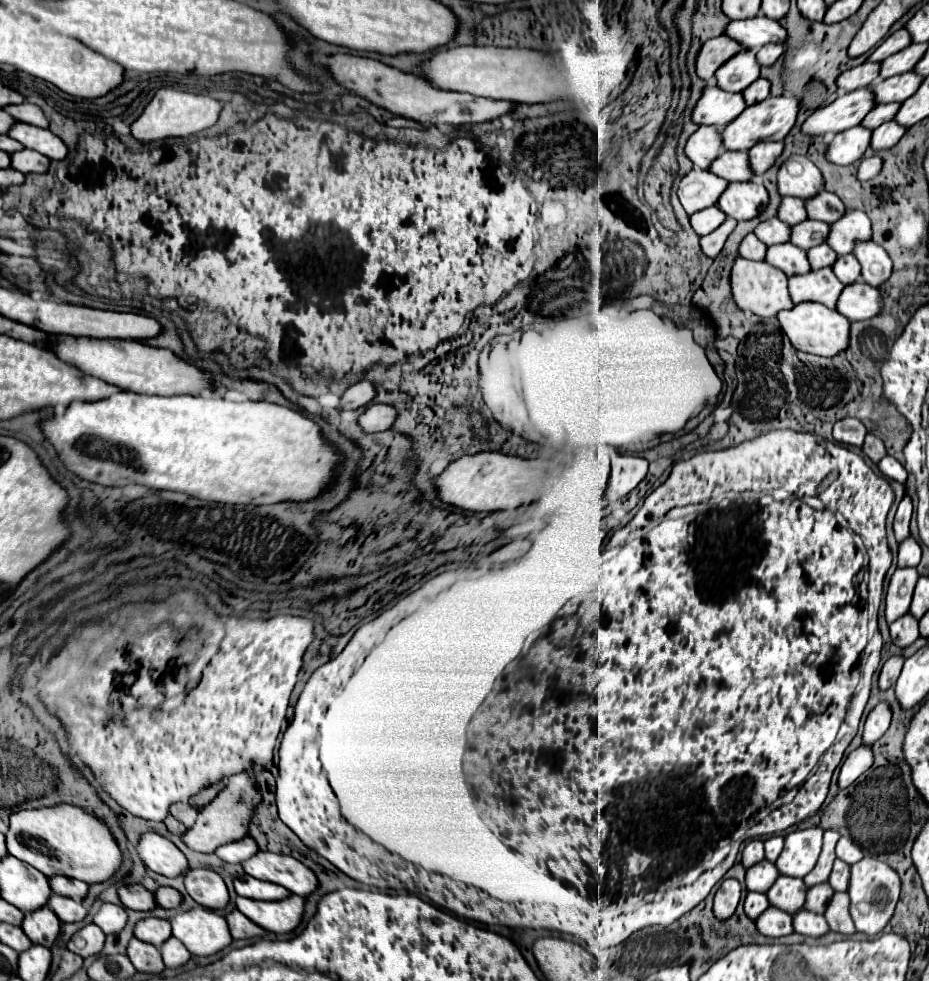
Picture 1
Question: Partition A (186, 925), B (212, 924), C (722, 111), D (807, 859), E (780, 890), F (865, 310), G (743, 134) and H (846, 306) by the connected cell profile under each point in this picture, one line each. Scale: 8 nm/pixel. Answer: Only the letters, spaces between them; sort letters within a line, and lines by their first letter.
A B
C
D
E
F H
G

